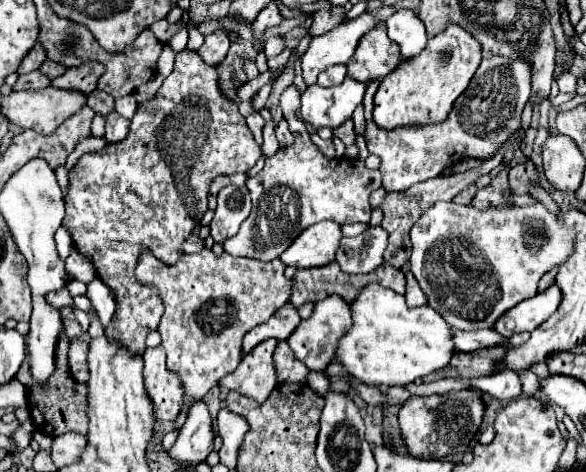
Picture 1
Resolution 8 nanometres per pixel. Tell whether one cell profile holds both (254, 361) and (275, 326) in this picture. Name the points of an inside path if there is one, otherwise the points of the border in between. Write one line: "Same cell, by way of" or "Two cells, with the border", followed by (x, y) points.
Two cells, with the border (243, 354), (249, 353), (256, 345), (259, 345), (266, 339), (274, 338), (277, 340)

